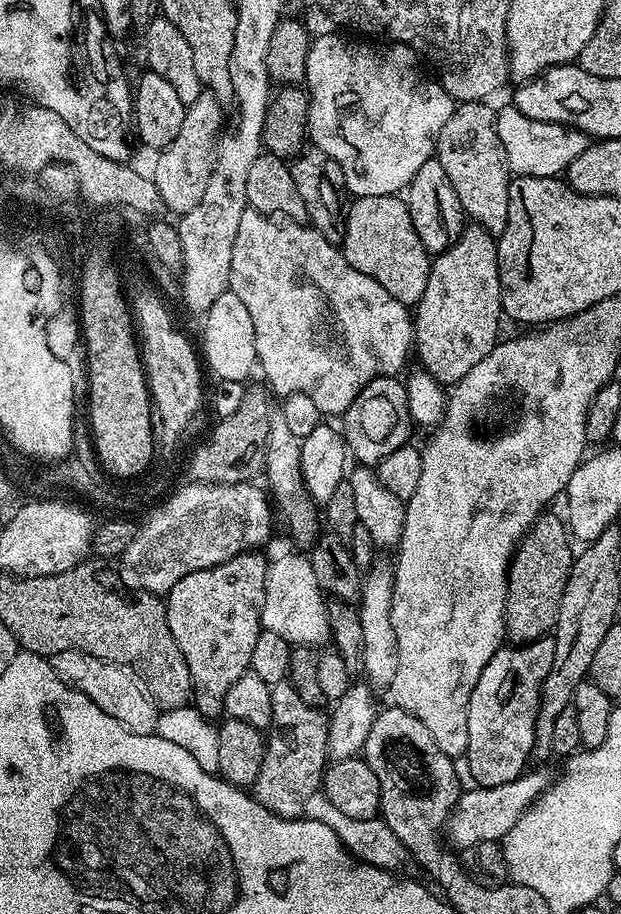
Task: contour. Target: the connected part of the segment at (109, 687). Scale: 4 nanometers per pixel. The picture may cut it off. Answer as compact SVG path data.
M62 650L50 657L50 663L54 671L60 675L63 684L69 684L71 688L77 688L79 692L86 694L86 698L90 698L94 706L110 714L126 730L143 736L155 733L158 705L135 675L118 670L117 665L109 660L94 658L78 650Z

